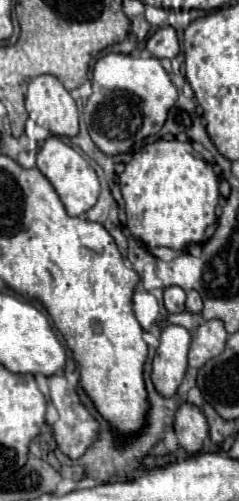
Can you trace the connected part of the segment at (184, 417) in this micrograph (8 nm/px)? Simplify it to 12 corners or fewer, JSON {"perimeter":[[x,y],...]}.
{"perimeter":[[194,404],[176,410],[174,430],[188,454],[200,450],[208,422]]}

